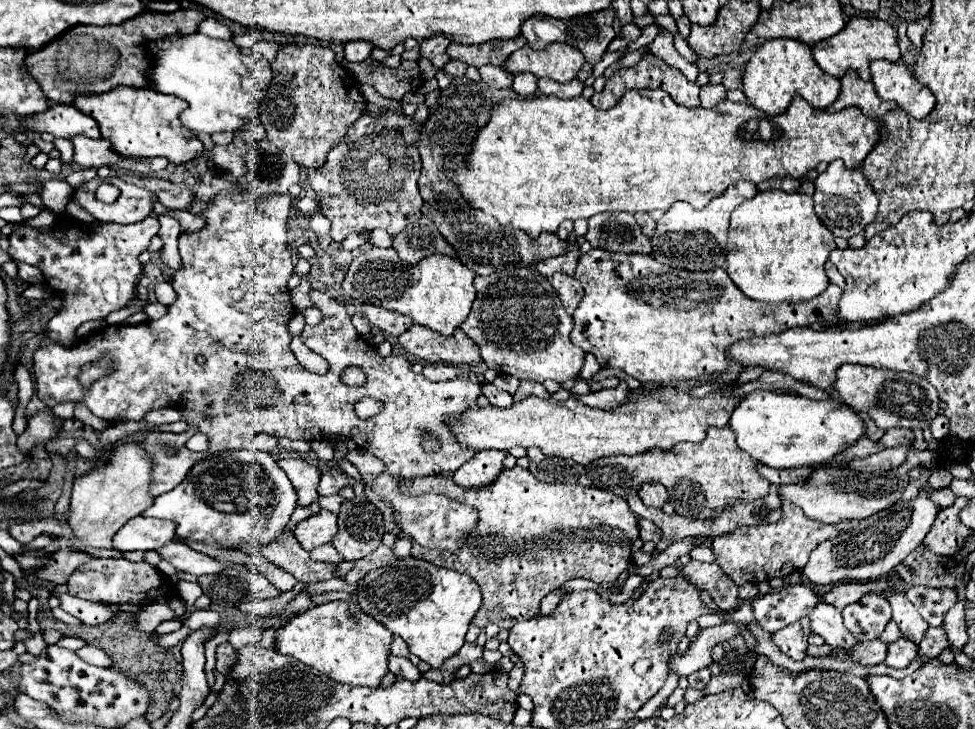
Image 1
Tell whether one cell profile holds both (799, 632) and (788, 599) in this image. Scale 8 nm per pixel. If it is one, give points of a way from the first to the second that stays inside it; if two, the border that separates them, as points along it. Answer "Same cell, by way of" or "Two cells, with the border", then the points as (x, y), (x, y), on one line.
Two cells, with the border (772, 633), (778, 632), (779, 630), (782, 630), (783, 628), (786, 628), (787, 626), (790, 626), (791, 624), (798, 622), (801, 618), (809, 617)

